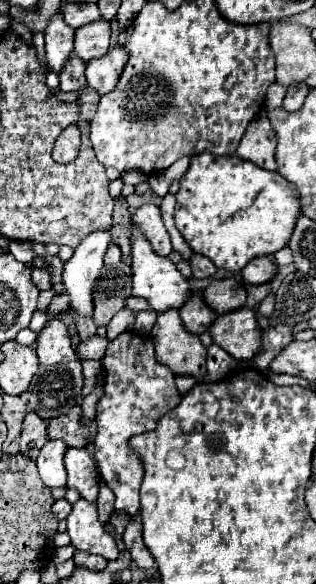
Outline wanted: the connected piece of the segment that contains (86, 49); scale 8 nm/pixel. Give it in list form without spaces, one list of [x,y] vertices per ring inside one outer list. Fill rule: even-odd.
[[[105,19],[79,27],[75,31],[77,57],[81,57],[83,61],[89,61],[103,55],[109,49],[109,37],[111,37],[111,27],[109,27],[109,21]]]

